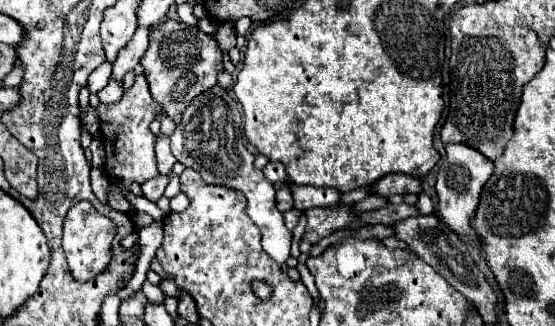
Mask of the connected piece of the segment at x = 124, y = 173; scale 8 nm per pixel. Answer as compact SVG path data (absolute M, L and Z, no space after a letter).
M144 75L136 77L134 87L128 89L116 105L100 105L98 107L100 133L102 133L102 143L104 143L104 149L106 149L106 165L104 165L104 169L112 179L108 201L110 201L110 207L116 209L116 211L128 213L132 209L130 203L118 193L118 185L130 187L132 181L144 183L144 181L148 181L148 179L158 175L156 153L154 153L156 135L148 129L150 121L154 119L154 115L158 111L160 111L160 107L150 97L148 83L146 83Z

